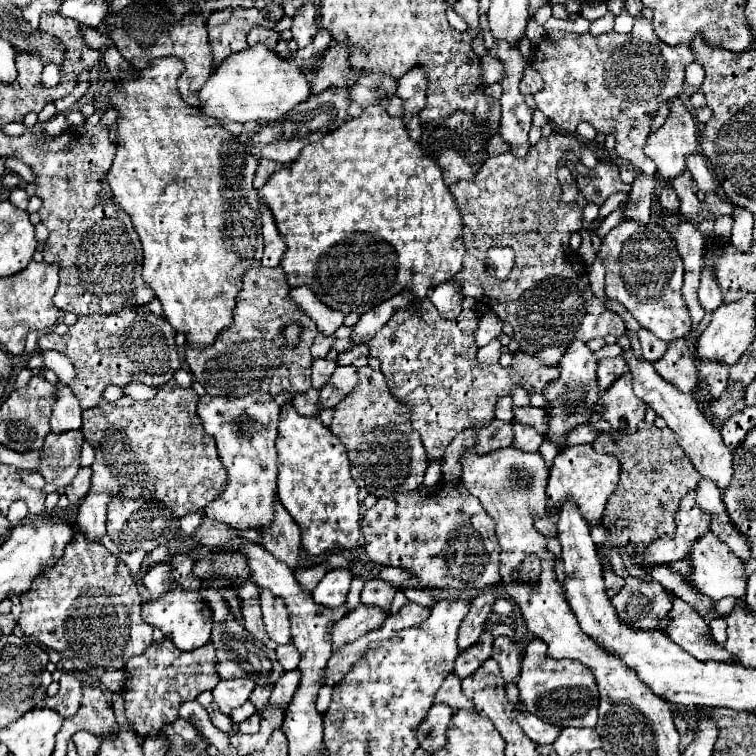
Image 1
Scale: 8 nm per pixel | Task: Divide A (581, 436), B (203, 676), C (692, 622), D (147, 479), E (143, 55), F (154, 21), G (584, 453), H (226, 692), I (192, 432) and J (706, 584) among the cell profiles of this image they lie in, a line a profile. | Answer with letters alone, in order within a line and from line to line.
A
B
C
D I
E F
G
H
J

